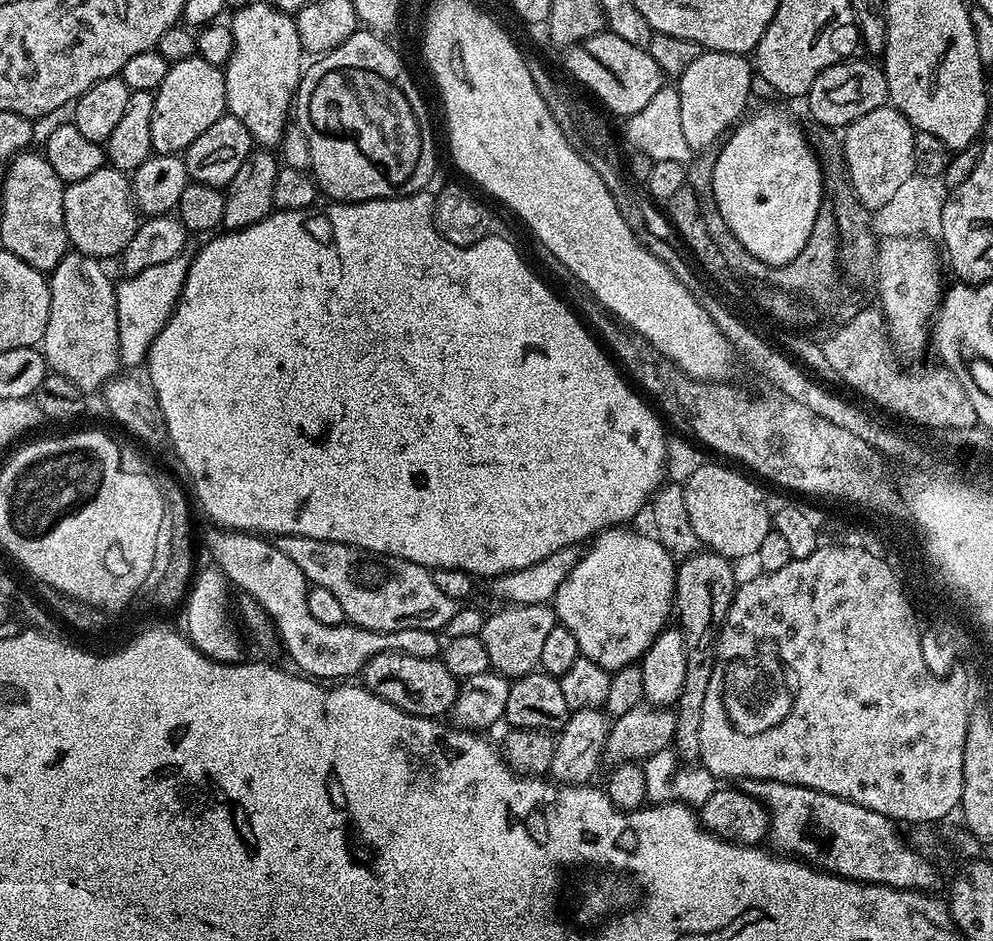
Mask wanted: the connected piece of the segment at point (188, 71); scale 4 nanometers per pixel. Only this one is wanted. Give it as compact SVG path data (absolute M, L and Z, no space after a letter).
M198 55L186 62L171 65L168 73L154 91L154 114L150 118L150 142L158 156L183 153L205 130L210 130L218 118L226 114L226 82L221 65L206 62Z

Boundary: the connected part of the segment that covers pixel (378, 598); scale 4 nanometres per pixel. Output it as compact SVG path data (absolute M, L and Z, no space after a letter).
M286 534L274 540L278 550L302 570L309 585L330 590L334 598L338 598L338 606L342 606L345 621L350 625L357 624L357 629L366 632L393 632L394 630L430 630L439 633L454 618L458 601L446 598L438 582L432 577L433 569L422 566L418 562L406 562L406 558L384 556L380 552L371 552L365 548L355 548L342 542L330 542L322 538L306 538L302 534Z

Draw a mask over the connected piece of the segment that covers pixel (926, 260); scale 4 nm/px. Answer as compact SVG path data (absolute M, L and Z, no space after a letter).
M918 236L890 237L879 245L875 268L875 279L880 280L878 306L888 323L892 347L900 354L920 352L930 344L930 325L946 291L946 283L940 277L942 256L934 245Z

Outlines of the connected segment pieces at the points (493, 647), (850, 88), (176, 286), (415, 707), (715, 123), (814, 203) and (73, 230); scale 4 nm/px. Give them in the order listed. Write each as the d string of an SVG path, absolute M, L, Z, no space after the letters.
M551 603L518 604L501 609L501 612L496 612L493 616L485 615L479 635L480 641L486 646L486 652L490 654L491 667L509 678L537 671L544 641L558 623L555 607Z
M849 58L822 70L818 78L810 86L806 97L808 112L817 125L826 127L844 127L853 124L862 114L870 114L870 110L878 110L889 103L888 87L884 77L884 69L879 63L871 64L861 58Z
M181 254L168 262L159 263L131 278L124 278L116 284L116 309L118 310L118 346L120 347L121 365L136 370L145 363L148 348L156 335L166 326L172 316L172 309L180 300L180 291L186 282L190 260Z
M383 652L363 661L362 667L363 687L370 689L378 698L390 702L390 706L406 710L406 714L444 718L455 708L456 700L460 696L461 681L456 679L440 658L427 660L401 652Z
M707 50L701 51L700 56L694 58L694 63L681 74L678 78L678 87L682 102L682 131L686 142L690 142L694 150L715 145L745 115L744 107L747 106L748 95L752 92L752 76L754 80L754 68L747 55Z
M764 108L757 116L750 116L741 119L719 145L717 162L714 163L713 196L738 242L742 242L742 246L762 263L783 266L808 248L814 218L818 218L818 210L826 200L823 174L806 132L786 113L776 108Z
M105 166L94 170L82 182L67 185L62 198L69 245L75 251L107 261L107 256L119 257L137 230L138 209L132 198L132 185L125 173Z

